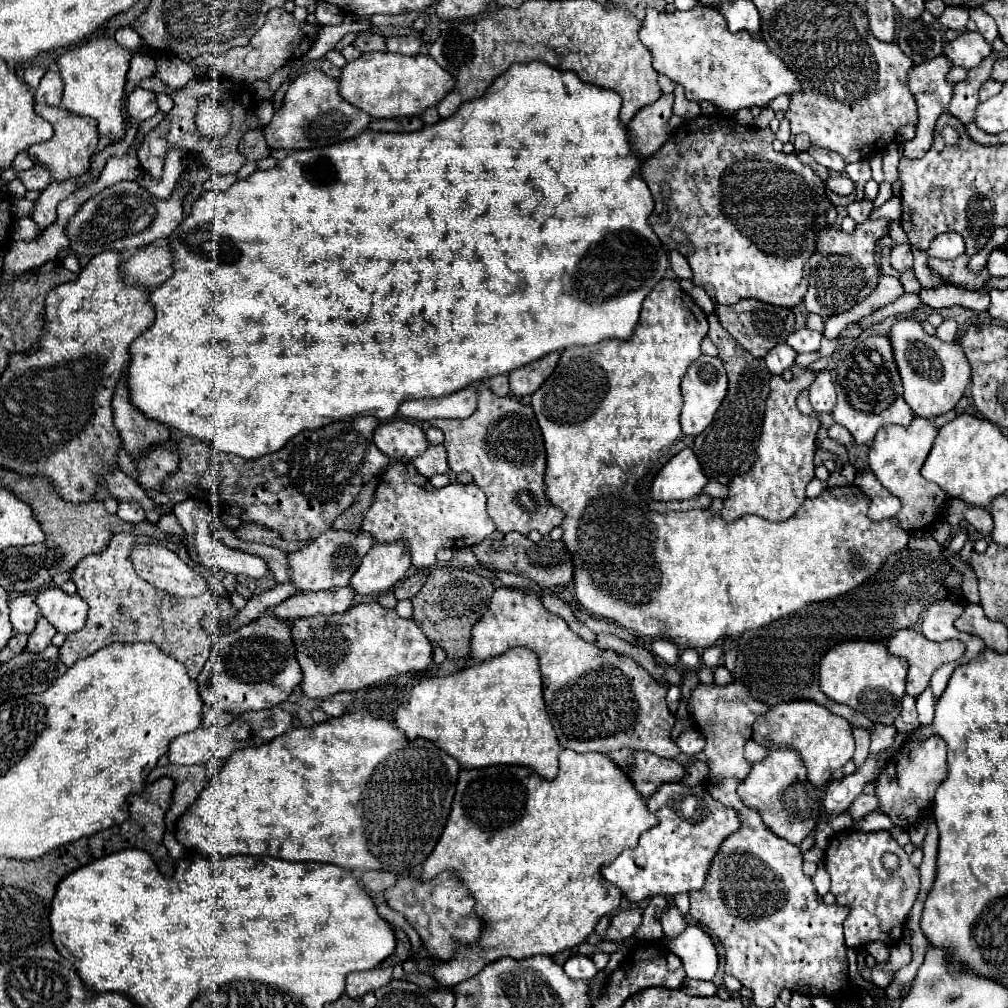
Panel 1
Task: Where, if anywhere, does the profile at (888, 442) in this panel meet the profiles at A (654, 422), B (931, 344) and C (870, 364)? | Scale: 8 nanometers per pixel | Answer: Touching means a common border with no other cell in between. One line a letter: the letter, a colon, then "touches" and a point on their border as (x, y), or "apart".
A: touches (901, 526)
B: touches (924, 417)
C: touches (892, 424)

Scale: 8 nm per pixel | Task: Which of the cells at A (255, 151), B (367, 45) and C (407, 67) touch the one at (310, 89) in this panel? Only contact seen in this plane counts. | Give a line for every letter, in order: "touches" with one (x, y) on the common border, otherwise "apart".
A: touches (265, 140)
B: apart
C: touches (349, 102)

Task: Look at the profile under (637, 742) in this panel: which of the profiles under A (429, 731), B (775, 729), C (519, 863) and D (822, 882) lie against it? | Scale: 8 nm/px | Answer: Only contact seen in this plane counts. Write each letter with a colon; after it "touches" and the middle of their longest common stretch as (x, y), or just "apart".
A: touches (542, 685)
B: apart
C: touches (584, 753)
D: apart

